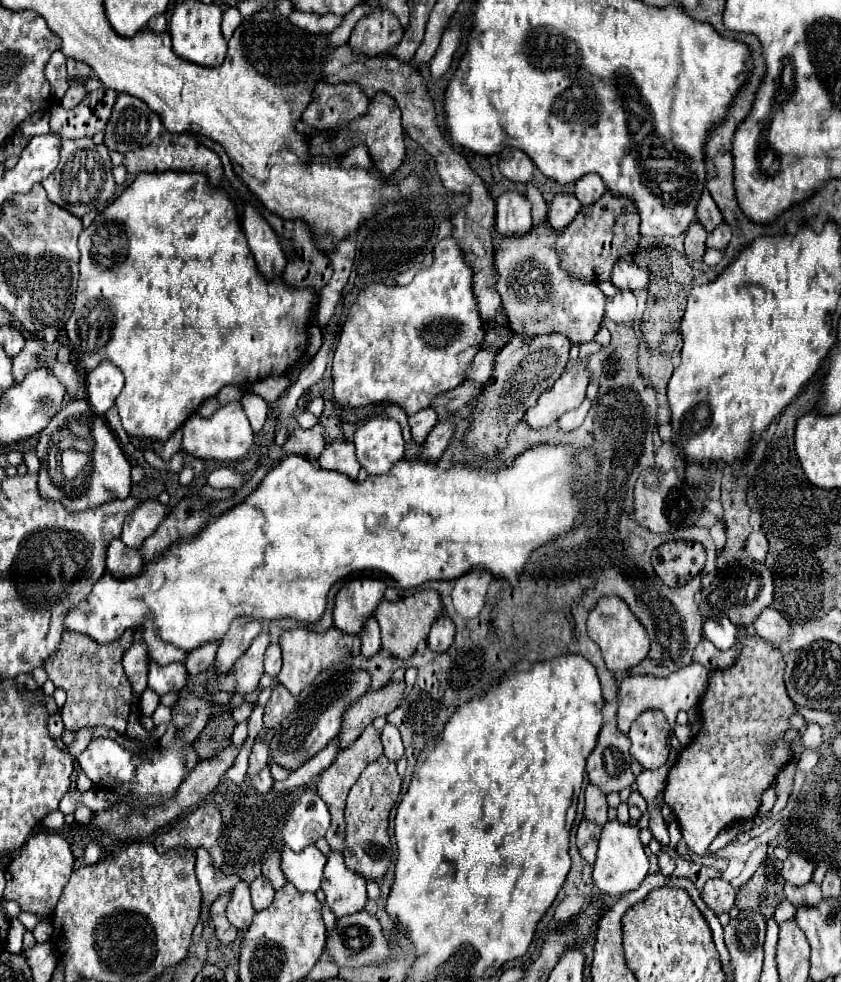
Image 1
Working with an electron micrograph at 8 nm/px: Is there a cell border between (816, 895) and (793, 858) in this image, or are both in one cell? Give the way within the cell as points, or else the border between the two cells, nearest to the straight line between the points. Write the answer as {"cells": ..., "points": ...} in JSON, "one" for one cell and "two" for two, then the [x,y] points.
{"cells":"two","points":[[786,883],[794,884],[799,887],[808,884],[813,878]]}

